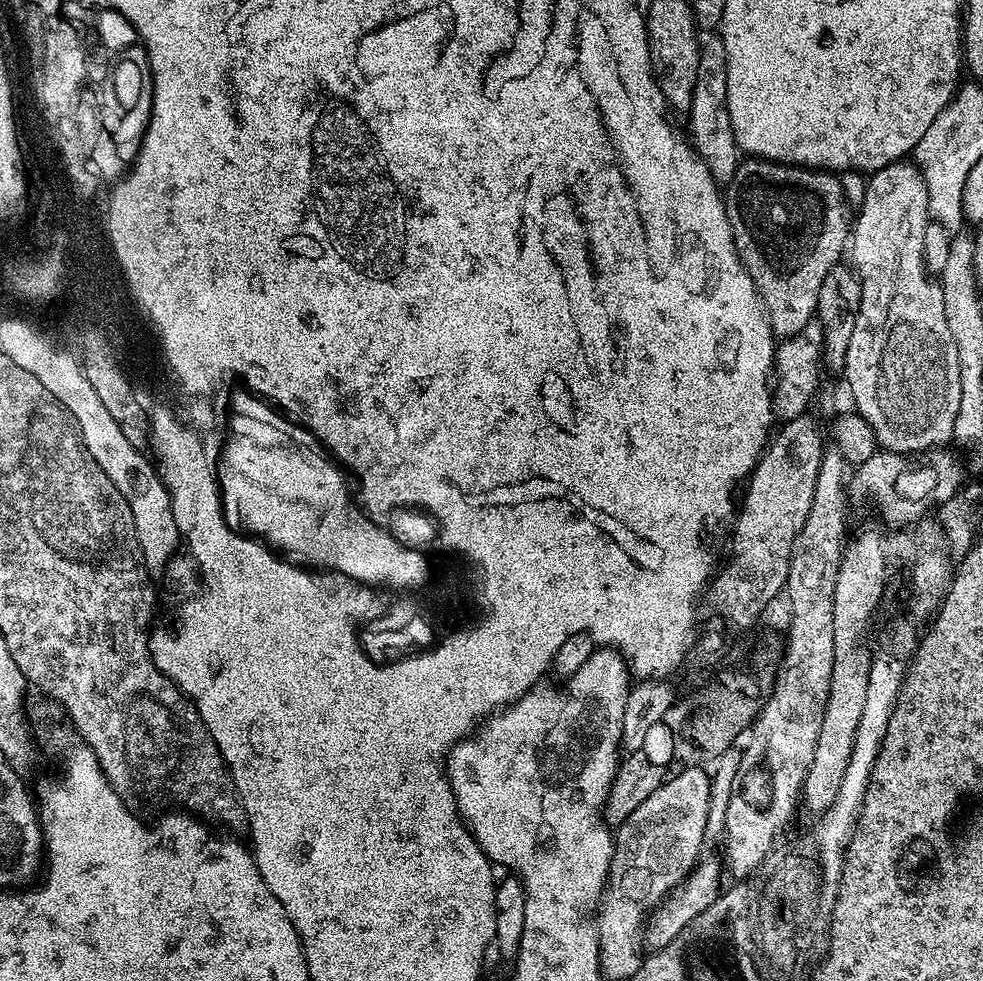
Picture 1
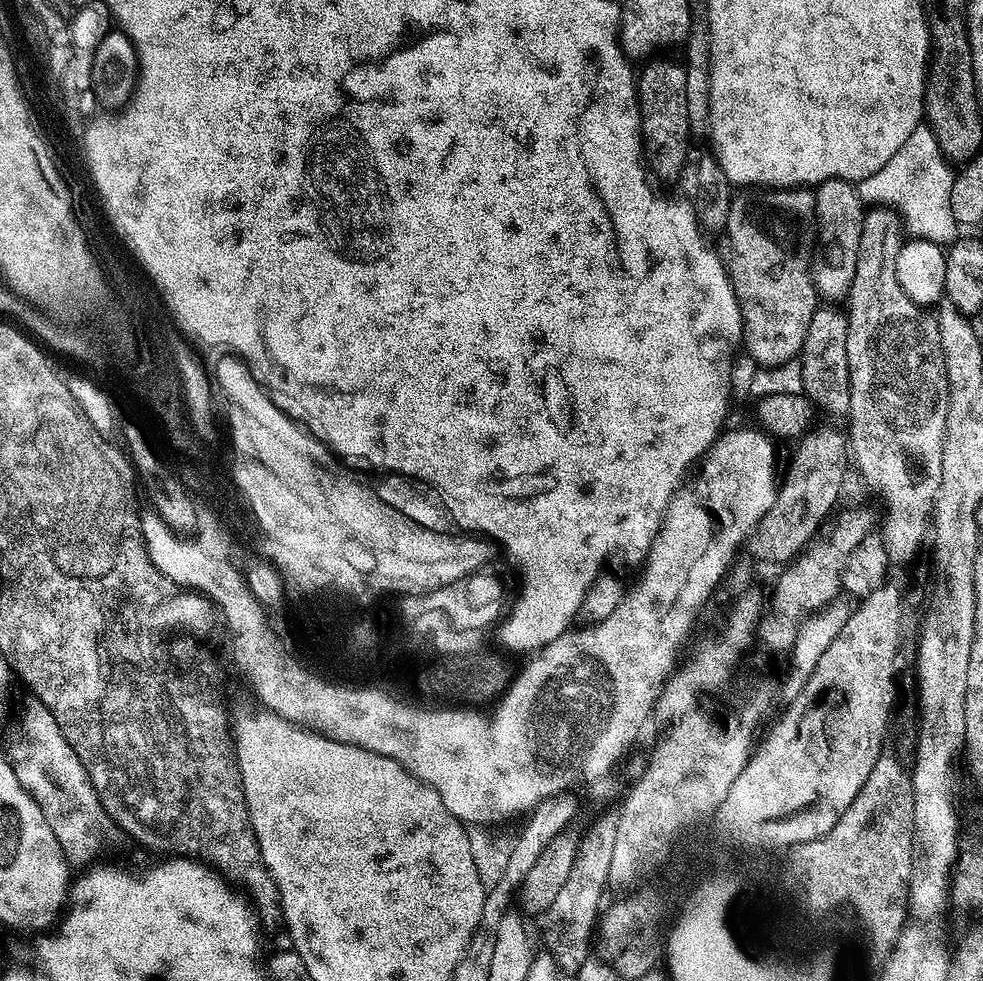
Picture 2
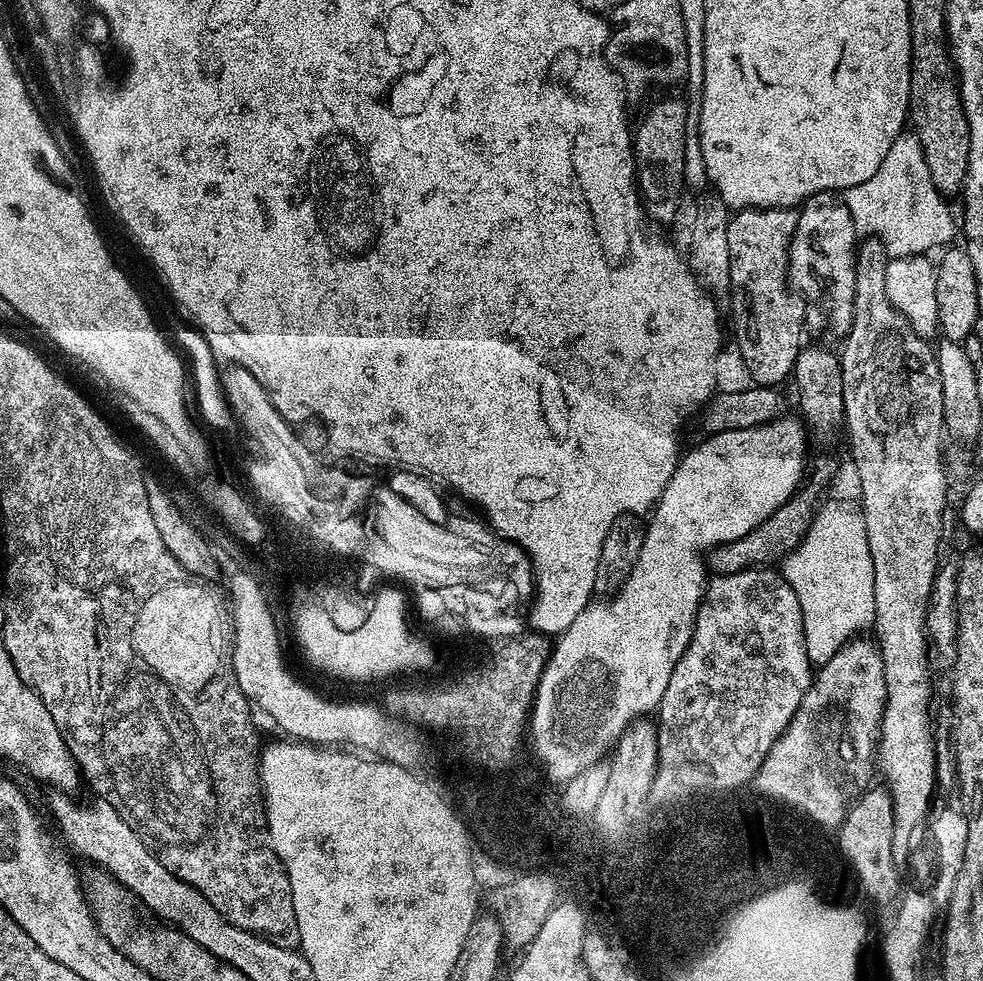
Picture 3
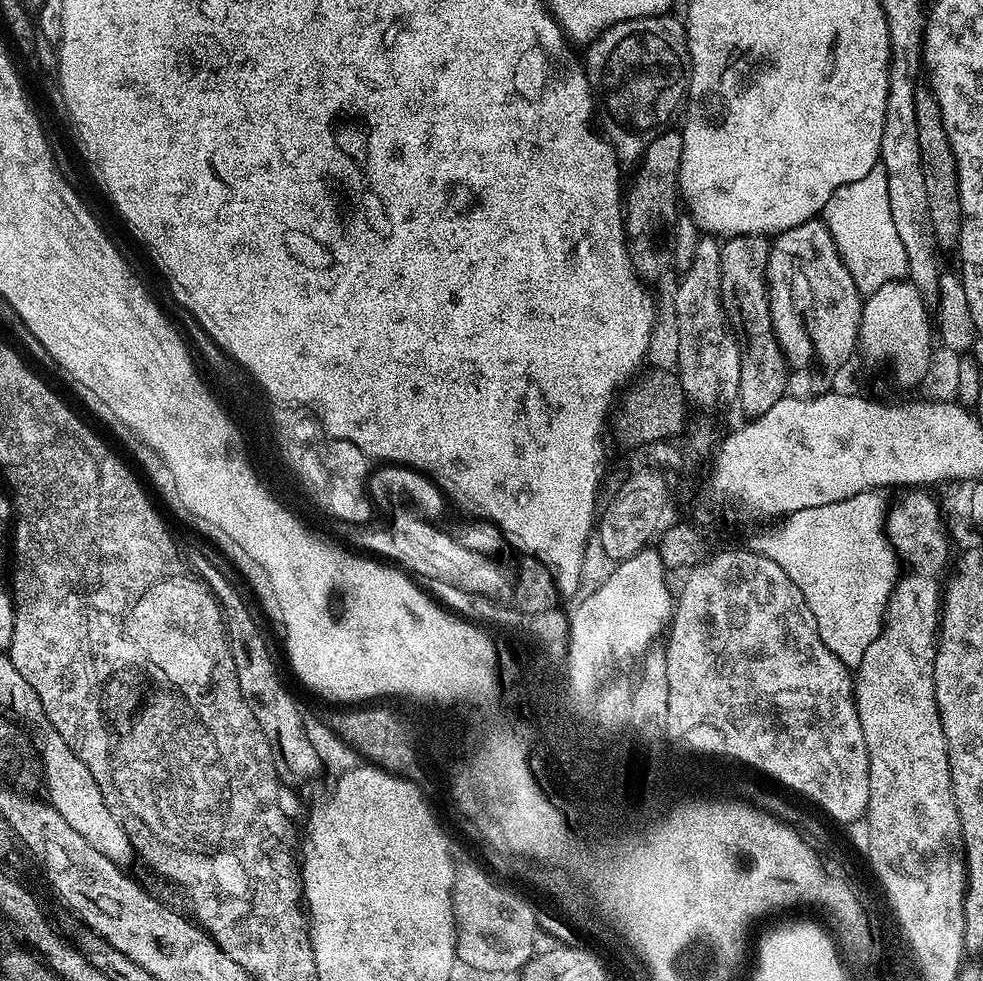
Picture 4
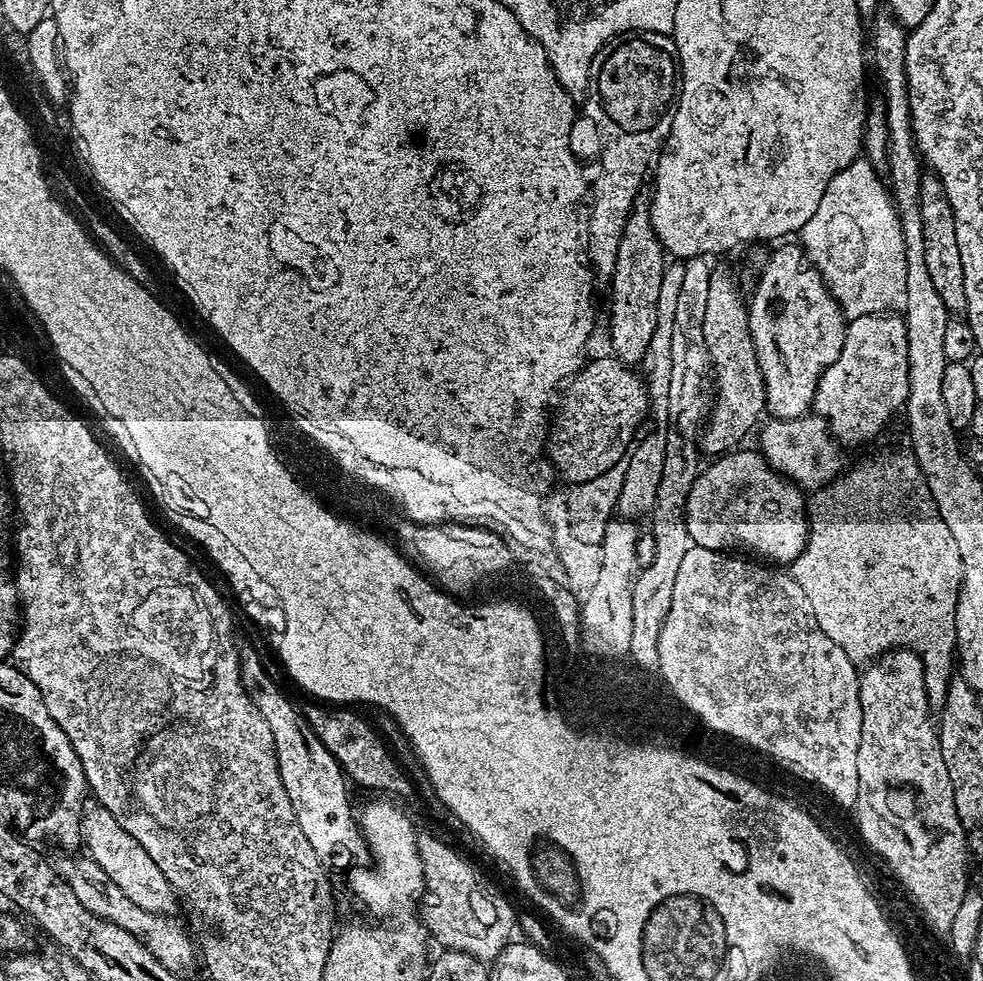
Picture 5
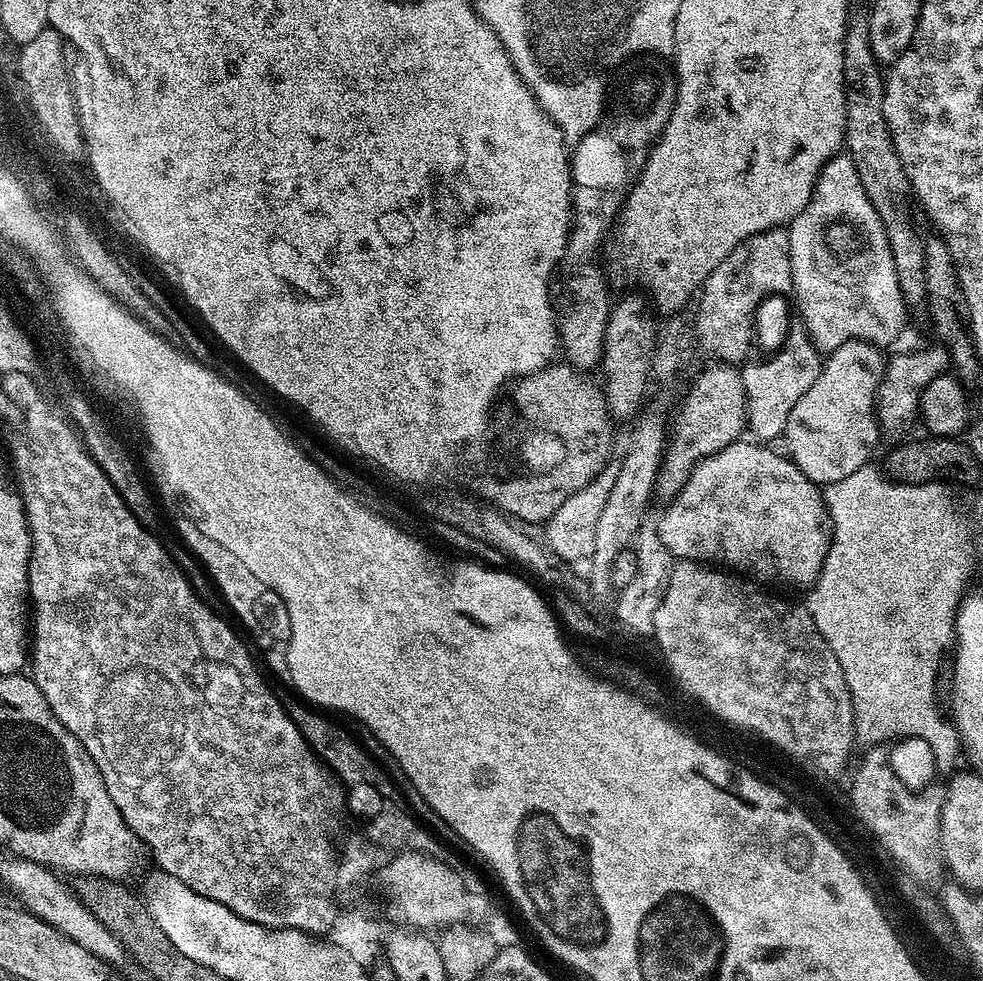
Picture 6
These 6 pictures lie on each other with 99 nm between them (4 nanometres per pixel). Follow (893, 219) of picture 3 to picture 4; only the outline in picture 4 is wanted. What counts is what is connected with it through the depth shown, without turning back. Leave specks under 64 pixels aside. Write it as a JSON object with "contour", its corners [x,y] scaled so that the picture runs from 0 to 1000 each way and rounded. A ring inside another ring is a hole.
{"contour":[[[892,169],[881,181],[873,181],[873,186],[848,194],[844,206],[840,206],[836,223],[876,300],[893,296],[906,285],[923,282],[924,264],[922,255],[918,255],[918,243],[914,243],[914,234],[909,234],[909,225],[905,222],[905,198],[901,198],[898,170]]]}

